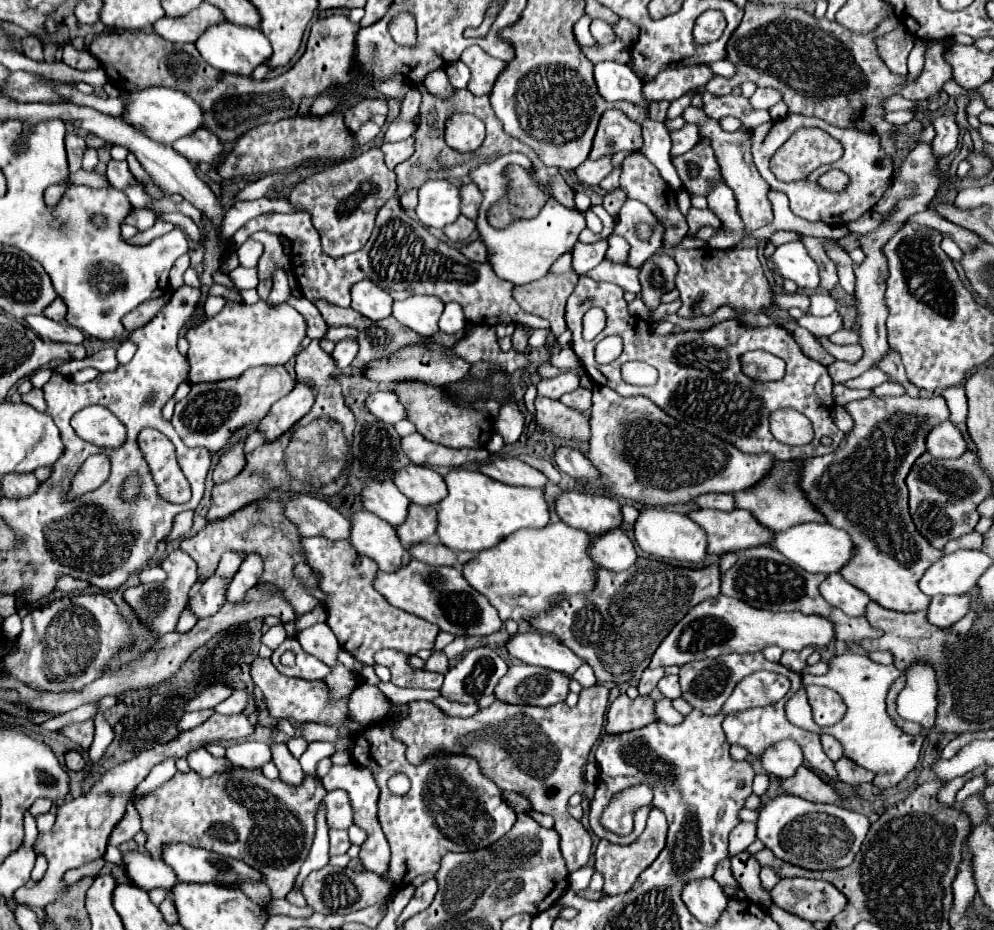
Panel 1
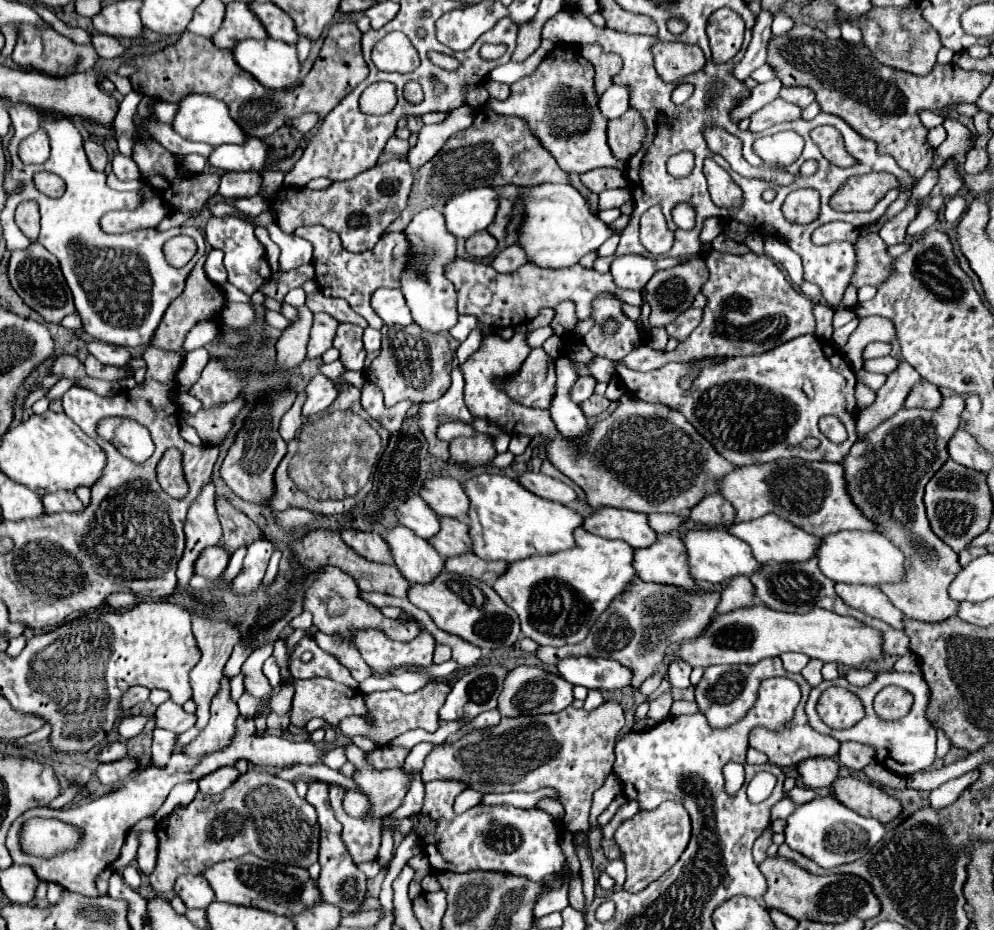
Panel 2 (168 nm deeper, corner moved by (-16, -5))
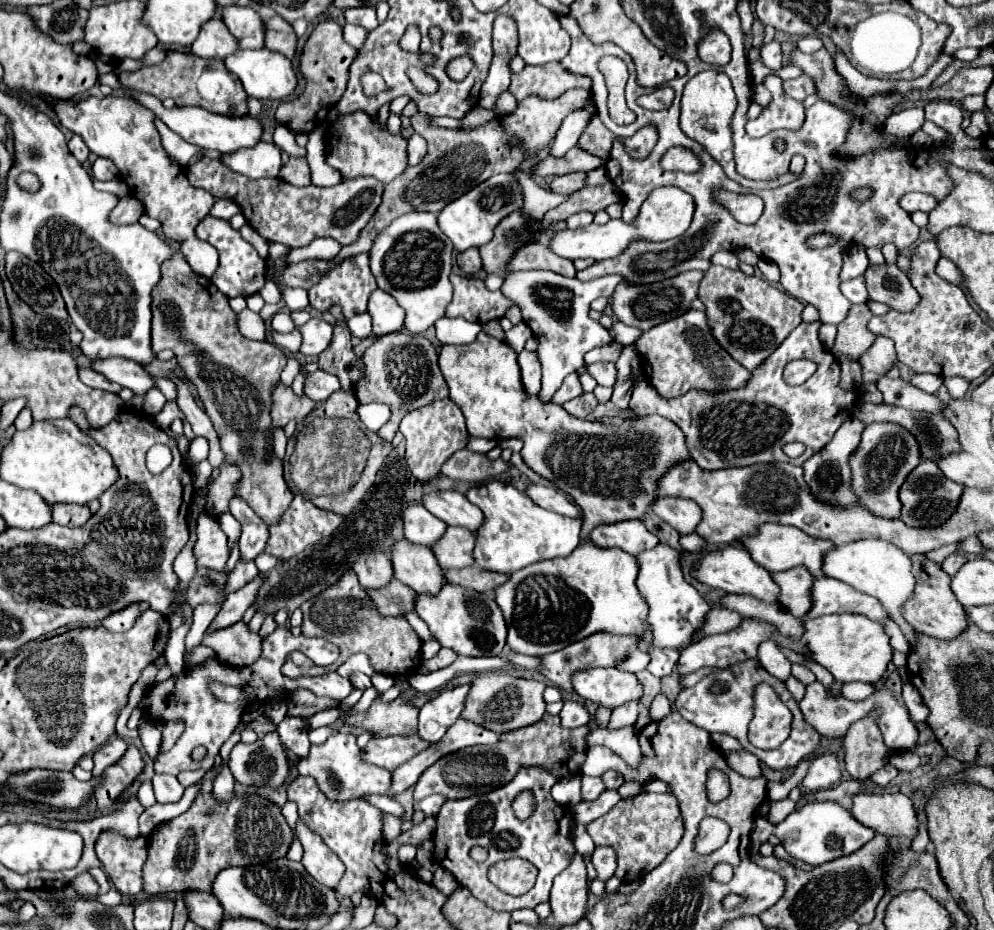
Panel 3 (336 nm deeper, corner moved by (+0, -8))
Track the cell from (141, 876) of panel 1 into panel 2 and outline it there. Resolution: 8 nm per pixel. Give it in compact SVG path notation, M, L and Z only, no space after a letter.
M180 876L176 880L174 892L184 900L188 908L202 908L206 910L214 900L216 894L204 876Z

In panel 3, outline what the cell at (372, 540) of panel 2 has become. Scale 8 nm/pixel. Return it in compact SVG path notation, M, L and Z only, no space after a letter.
M360 553L352 569L364 587L380 589L392 579L392 561L384 553Z

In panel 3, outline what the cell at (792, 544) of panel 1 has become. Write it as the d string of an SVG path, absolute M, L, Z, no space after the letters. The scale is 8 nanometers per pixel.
M882 539L852 541L852 543L846 543L846 545L832 547L824 555L822 571L824 571L826 577L834 577L834 579L850 585L852 589L856 589L860 593L878 597L882 601L882 605L898 621L904 635L910 637L910 633L914 633L914 629L900 617L900 609L902 609L904 601L912 595L914 583L916 583L916 579L910 571L910 557L902 549L898 549L896 545L892 545L888 541L882 541Z

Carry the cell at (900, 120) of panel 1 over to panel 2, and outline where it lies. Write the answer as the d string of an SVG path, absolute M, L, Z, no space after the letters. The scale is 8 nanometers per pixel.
M924 110L924 112L920 112L920 122L930 130L930 128L940 126L940 124L944 122L944 116L934 114L934 112L930 112L930 110Z

